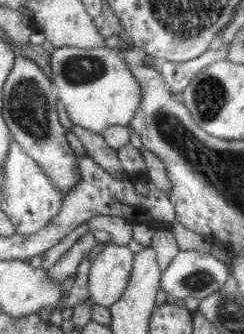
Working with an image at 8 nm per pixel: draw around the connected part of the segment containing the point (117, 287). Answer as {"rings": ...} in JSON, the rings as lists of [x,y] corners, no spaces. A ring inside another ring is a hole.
{"rings":[[[108,243],[91,259],[88,287],[96,304],[109,307],[124,295],[133,268],[133,256],[128,246]]]}

